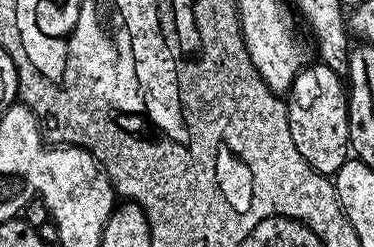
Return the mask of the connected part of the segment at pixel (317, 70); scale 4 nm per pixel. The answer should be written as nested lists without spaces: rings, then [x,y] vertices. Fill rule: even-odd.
[[[321,64],[305,65],[289,88],[288,109],[292,140],[296,140],[300,156],[320,174],[337,174],[350,150],[348,90],[340,75]]]

